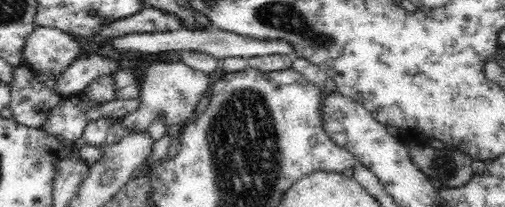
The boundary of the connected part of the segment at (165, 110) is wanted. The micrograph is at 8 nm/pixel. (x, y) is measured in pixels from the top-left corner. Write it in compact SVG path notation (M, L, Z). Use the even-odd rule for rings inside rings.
M128 60L132 64L133 71L140 75L140 107L129 115L124 115L120 120L126 131L146 131L158 116L163 116L168 131L178 130L188 123L196 120L195 110L204 94L209 94L211 82L208 75L193 70L187 64L179 62L142 62L142 60Z

